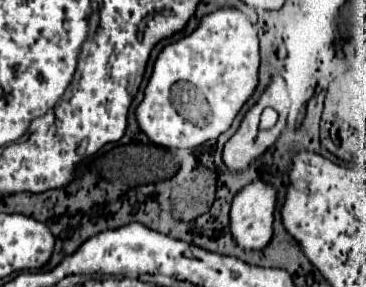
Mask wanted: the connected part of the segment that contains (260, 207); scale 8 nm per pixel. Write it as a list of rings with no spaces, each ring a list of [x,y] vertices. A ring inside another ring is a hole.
[[[253,181],[235,195],[229,229],[237,247],[259,251],[269,245],[273,235],[275,197],[275,187],[263,181]]]

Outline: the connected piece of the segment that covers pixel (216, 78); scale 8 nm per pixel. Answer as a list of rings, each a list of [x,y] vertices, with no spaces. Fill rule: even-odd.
[[[239,9],[205,15],[195,33],[167,45],[155,61],[145,99],[137,107],[141,131],[163,147],[199,147],[225,133],[259,83],[257,29]]]

